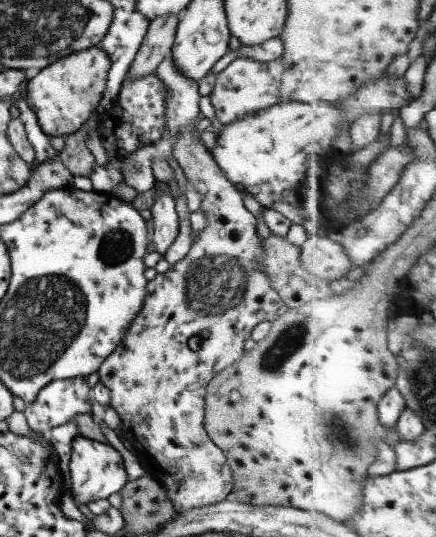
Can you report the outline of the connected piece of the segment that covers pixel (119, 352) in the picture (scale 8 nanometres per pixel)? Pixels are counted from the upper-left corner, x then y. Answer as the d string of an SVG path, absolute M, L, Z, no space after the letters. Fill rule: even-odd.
M166 56L156 66L154 74L158 76L158 80L166 87L167 99L166 101L166 112L167 112L167 125L164 130L165 139L171 138L176 141L173 149L174 160L181 167L183 175L186 178L186 183L190 184L200 194L200 210L205 211L205 217L207 217L206 228L198 233L195 240L190 245L188 253L174 262L164 273L156 274L153 279L146 282L146 295L144 295L144 302L142 302L142 308L140 312L132 318L132 322L128 326L128 331L124 332L121 343L116 344L116 348L110 352L110 355L100 363L100 367L97 369L99 381L107 387L109 391L110 401L109 406L114 409L120 418L120 427L123 437L126 439L128 448L139 458L139 464L144 470L145 476L150 477L152 480L156 480L166 492L166 496L170 502L172 502L172 511L175 514L180 514L190 508L199 508L205 505L215 504L225 499L226 495L232 491L233 483L231 477L231 471L226 463L226 459L223 455L223 451L216 447L215 443L207 436L204 431L204 395L207 383L218 373L218 371L224 369L226 366L231 365L234 361L243 354L242 346L244 340L250 337L251 329L258 325L260 322L271 322L280 314L283 314L287 307L284 302L280 299L275 289L272 289L270 285L270 279L266 277L264 271L258 269L258 260L262 258L262 238L255 232L255 224L257 220L252 213L248 212L242 205L242 199L240 197L240 191L238 191L236 185L228 182L228 178L224 176L224 172L218 168L218 164L213 161L211 155L203 147L202 144L195 142L197 140L194 136L194 119L198 116L199 107L199 93L197 91L197 82L193 81L192 78L184 76L182 72L178 72L172 56ZM190 337L198 337L198 349L192 351L188 347L188 339Z

